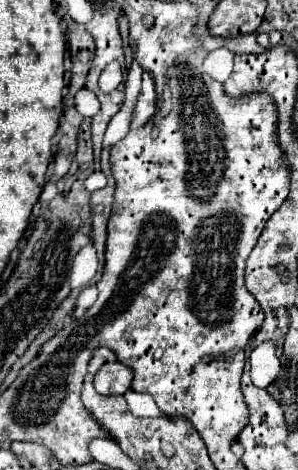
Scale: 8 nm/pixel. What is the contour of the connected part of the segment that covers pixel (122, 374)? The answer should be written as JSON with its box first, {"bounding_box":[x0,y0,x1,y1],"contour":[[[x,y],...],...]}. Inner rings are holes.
{"bounding_box":[93,361,133,395],"contour":[[[115,361],[101,365],[93,379],[93,385],[101,395],[123,395],[131,387],[131,379],[133,371],[127,365]]]}

